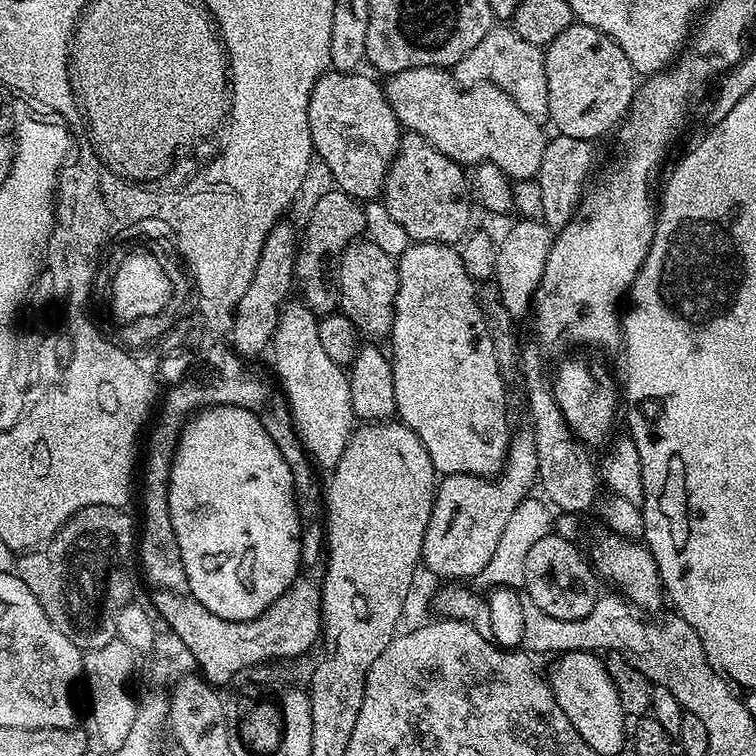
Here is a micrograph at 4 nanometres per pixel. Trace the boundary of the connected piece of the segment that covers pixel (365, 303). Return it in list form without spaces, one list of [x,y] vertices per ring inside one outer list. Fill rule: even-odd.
[[[361,238],[353,240],[351,244],[346,246],[346,250],[340,255],[340,303],[339,311],[343,312],[346,318],[350,318],[350,322],[357,330],[357,333],[363,334],[368,338],[376,338],[372,336],[387,337],[392,331],[392,319],[394,318],[394,310],[396,309],[396,299],[398,298],[398,270],[396,269],[398,260],[395,255],[391,256],[386,249],[380,244],[375,244],[369,238]]]

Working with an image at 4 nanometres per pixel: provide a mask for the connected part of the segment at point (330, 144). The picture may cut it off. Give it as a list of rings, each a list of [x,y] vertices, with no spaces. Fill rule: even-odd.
[[[325,72],[310,94],[308,117],[315,155],[336,179],[335,187],[356,200],[369,202],[383,193],[384,179],[400,149],[402,129],[386,98],[384,84],[360,75]]]

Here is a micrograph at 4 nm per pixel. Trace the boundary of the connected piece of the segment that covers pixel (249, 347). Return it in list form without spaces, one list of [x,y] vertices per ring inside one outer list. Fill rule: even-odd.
[[[287,222],[275,224],[264,239],[258,266],[254,266],[254,278],[250,278],[250,284],[246,287],[246,292],[238,302],[230,321],[232,327],[230,344],[241,357],[256,356],[272,343],[272,335],[276,332],[281,311],[289,299],[288,291],[291,288],[293,291],[294,288],[297,244],[297,229],[295,232]]]

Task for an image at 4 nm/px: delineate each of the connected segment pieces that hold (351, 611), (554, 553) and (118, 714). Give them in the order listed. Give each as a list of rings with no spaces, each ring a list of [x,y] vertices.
[[[364,422],[353,431],[352,436],[348,439],[346,450],[342,454],[342,458],[338,462],[338,466],[331,469],[330,476],[332,481],[326,484],[326,563],[324,565],[324,589],[322,590],[322,614],[324,615],[324,627],[322,629],[322,648],[324,644],[324,657],[316,664],[316,669],[312,672],[312,688],[310,687],[310,699],[312,701],[312,708],[340,708],[340,710],[348,710],[350,704],[364,704],[364,679],[370,670],[370,666],[374,666],[374,662],[378,662],[378,654],[382,654],[382,650],[386,650],[386,646],[390,646],[390,642],[397,635],[398,627],[396,623],[400,620],[400,615],[404,612],[404,603],[408,600],[408,591],[412,588],[412,579],[416,576],[416,567],[419,569],[422,564],[422,557],[424,554],[424,539],[426,538],[426,526],[430,522],[433,497],[436,495],[438,485],[438,473],[435,466],[430,462],[430,454],[426,454],[426,446],[422,446],[422,442],[418,438],[418,434],[414,434],[414,430],[410,430],[402,422]]]
[[[550,534],[534,542],[534,546],[530,546],[530,554],[526,554],[524,588],[527,599],[533,600],[538,610],[546,610],[550,618],[586,618],[586,614],[594,610],[594,602],[598,598],[598,577],[585,553],[583,556],[570,541],[567,535]]]
[[[122,639],[111,640],[96,651],[87,651],[84,657],[84,671],[92,698],[92,720],[99,742],[114,753],[123,744],[135,718],[135,697],[128,692],[128,682],[134,670],[135,649]]]

